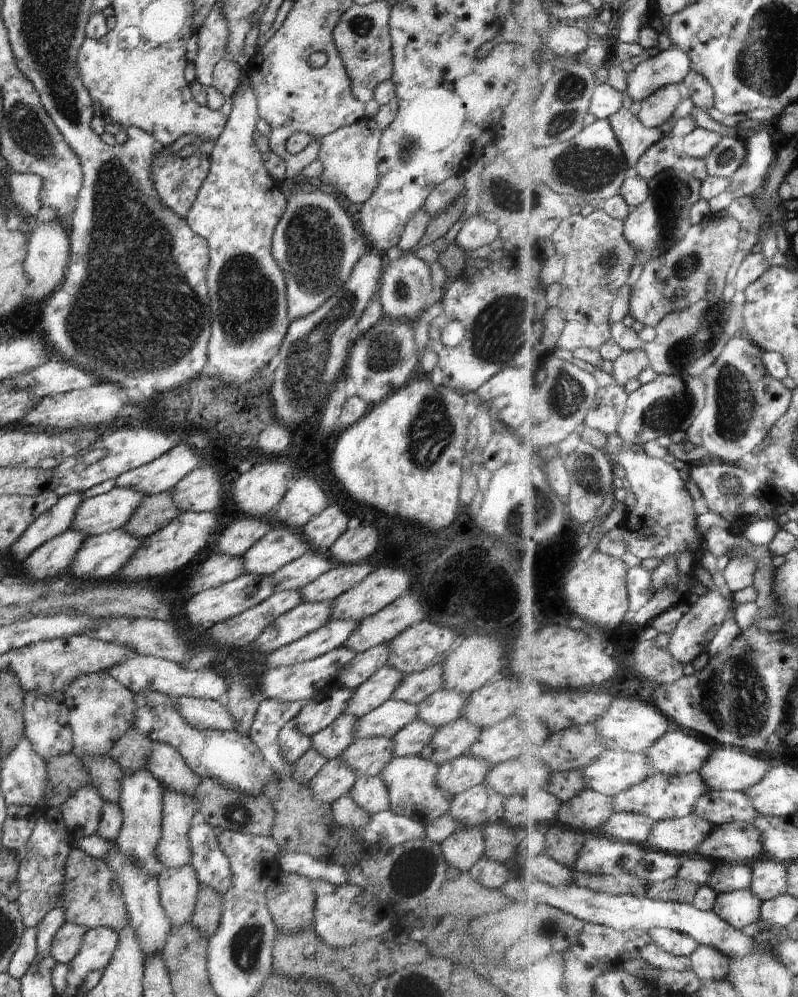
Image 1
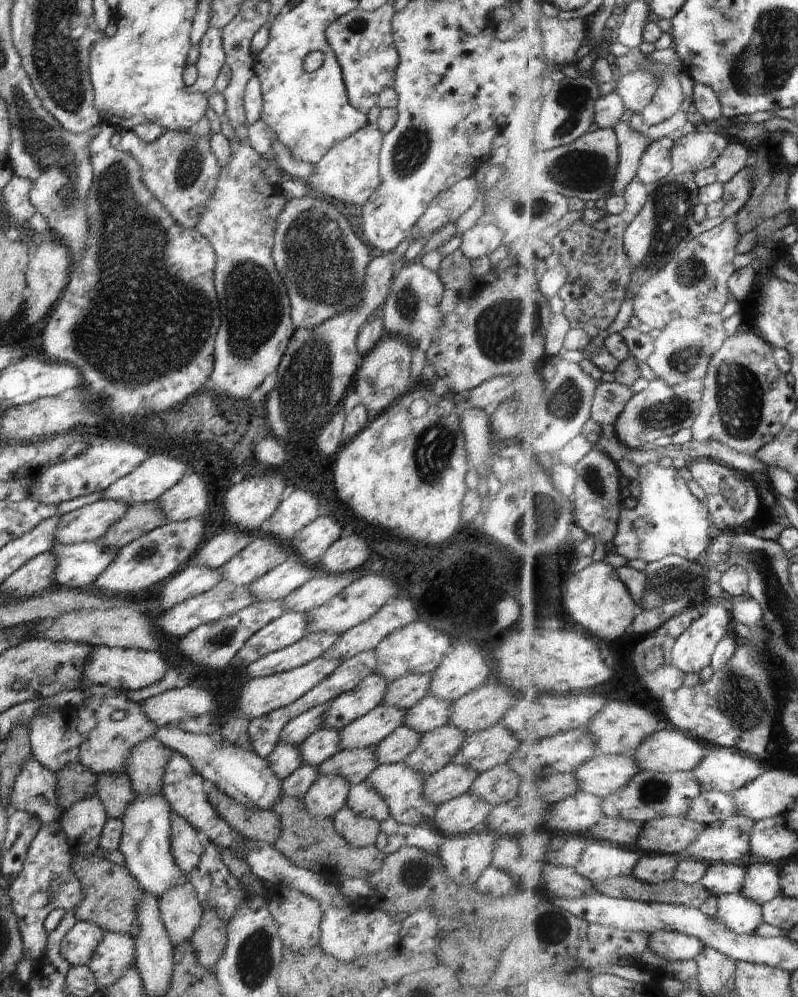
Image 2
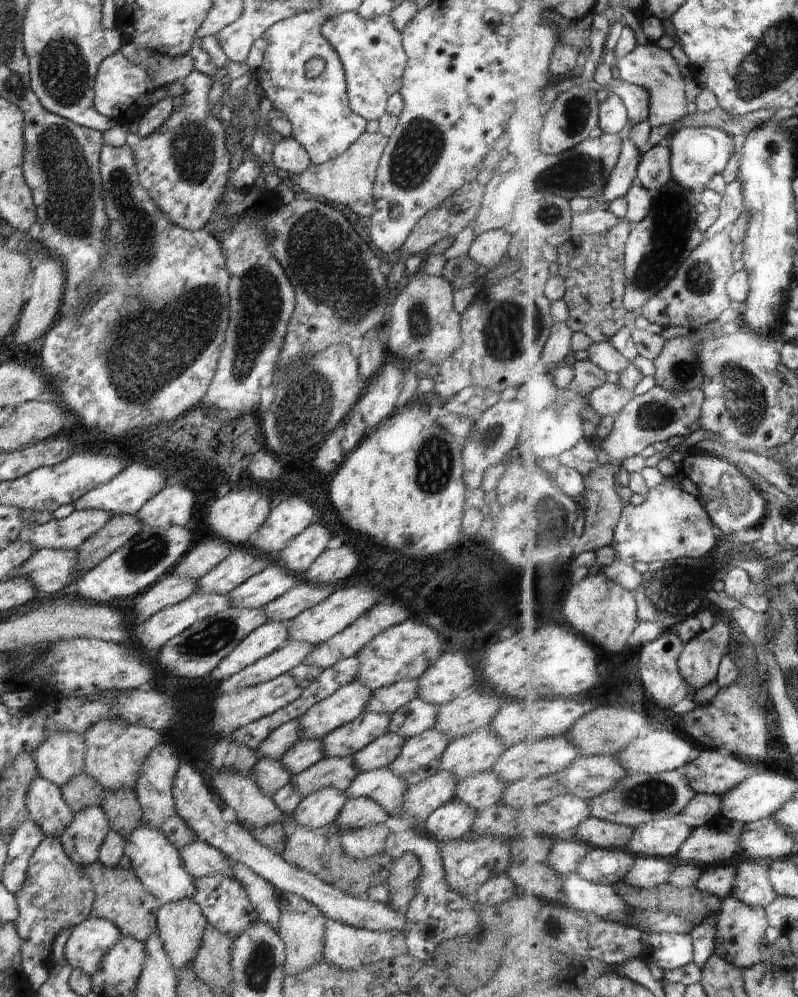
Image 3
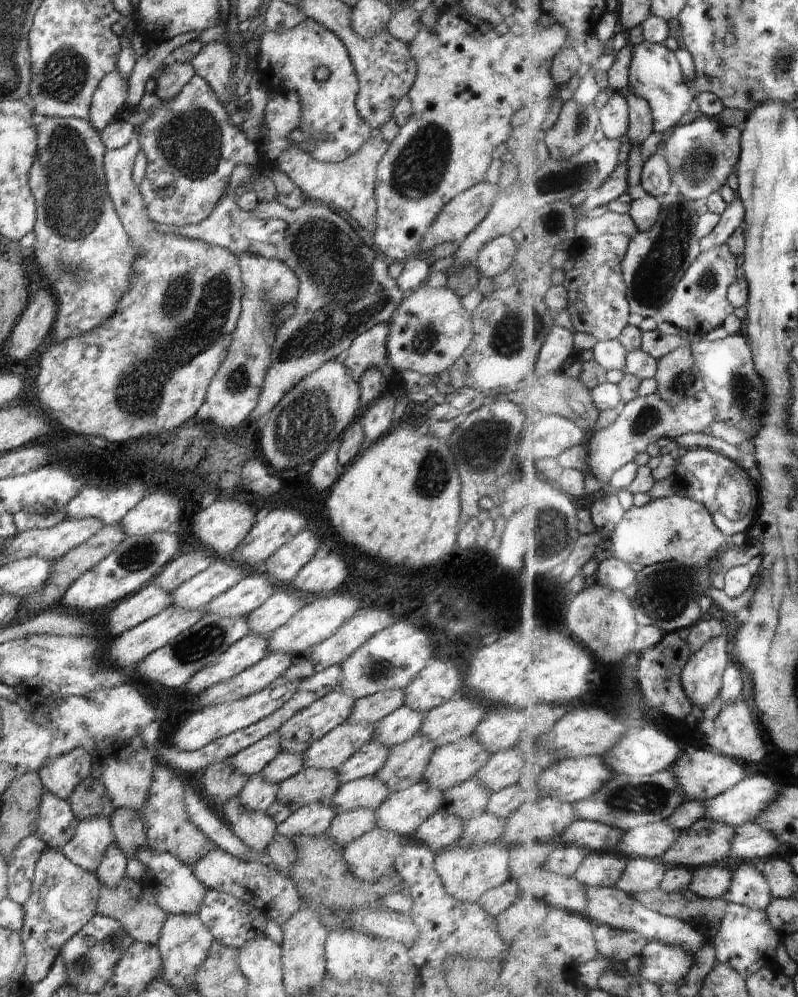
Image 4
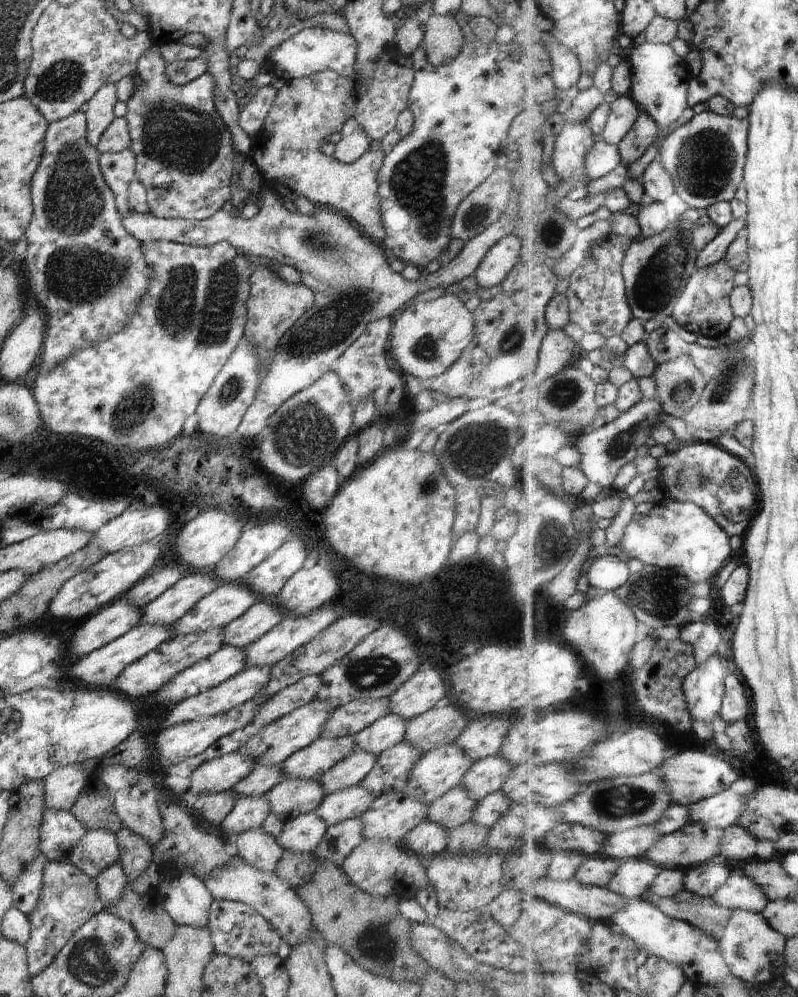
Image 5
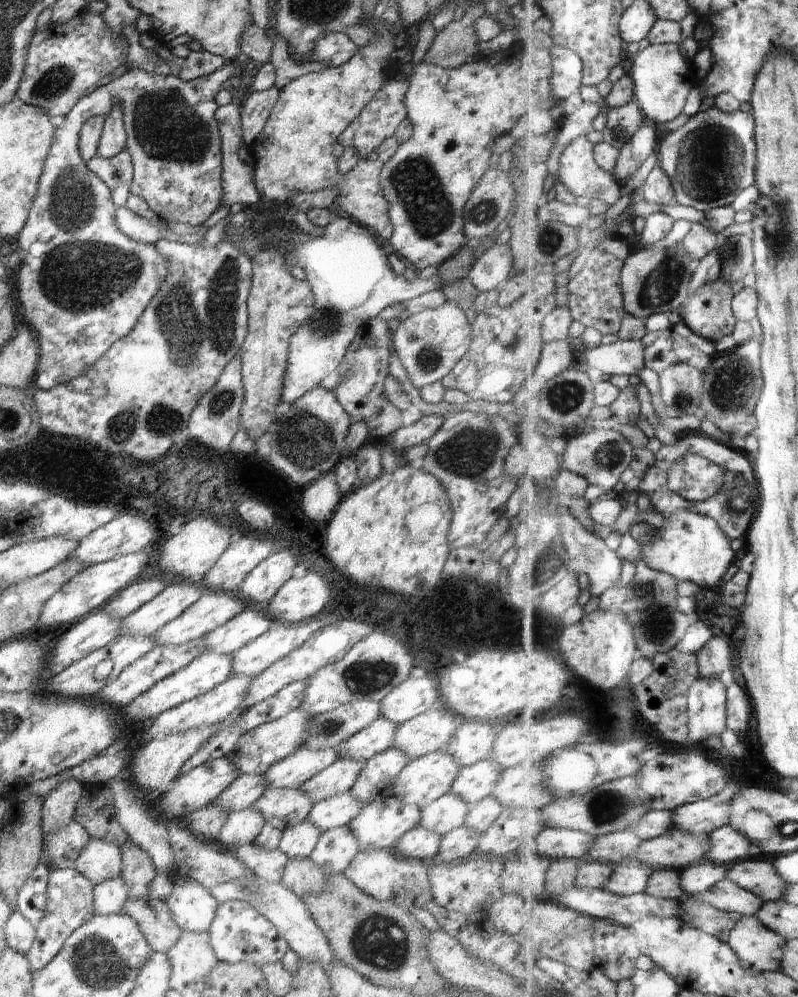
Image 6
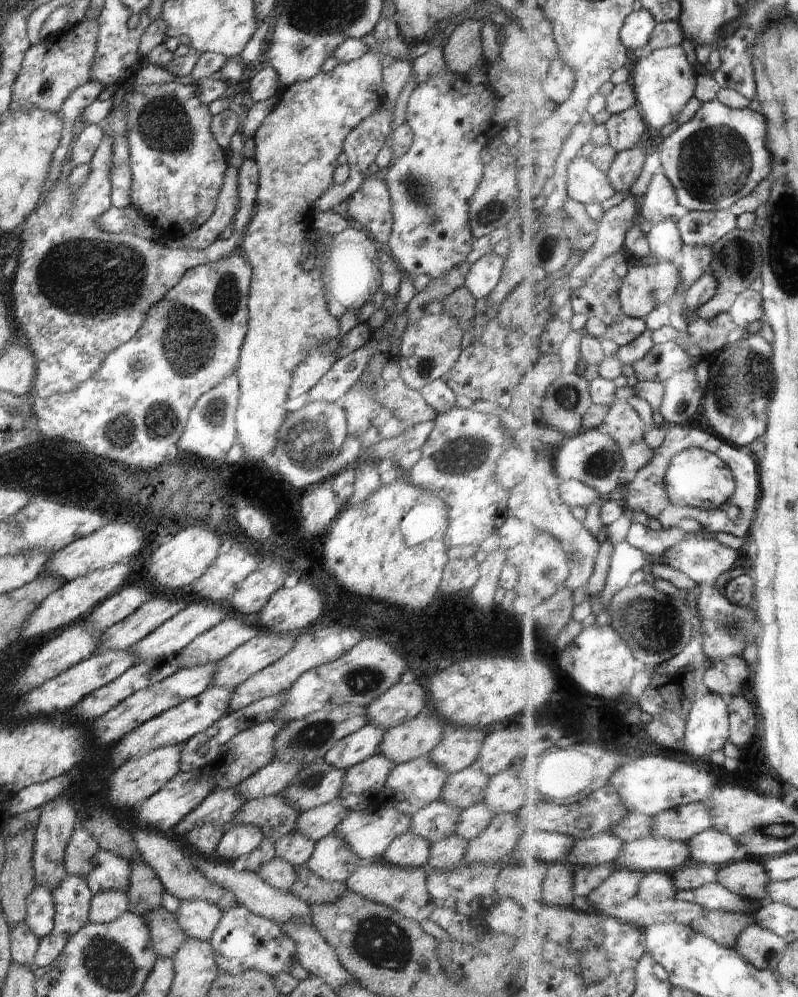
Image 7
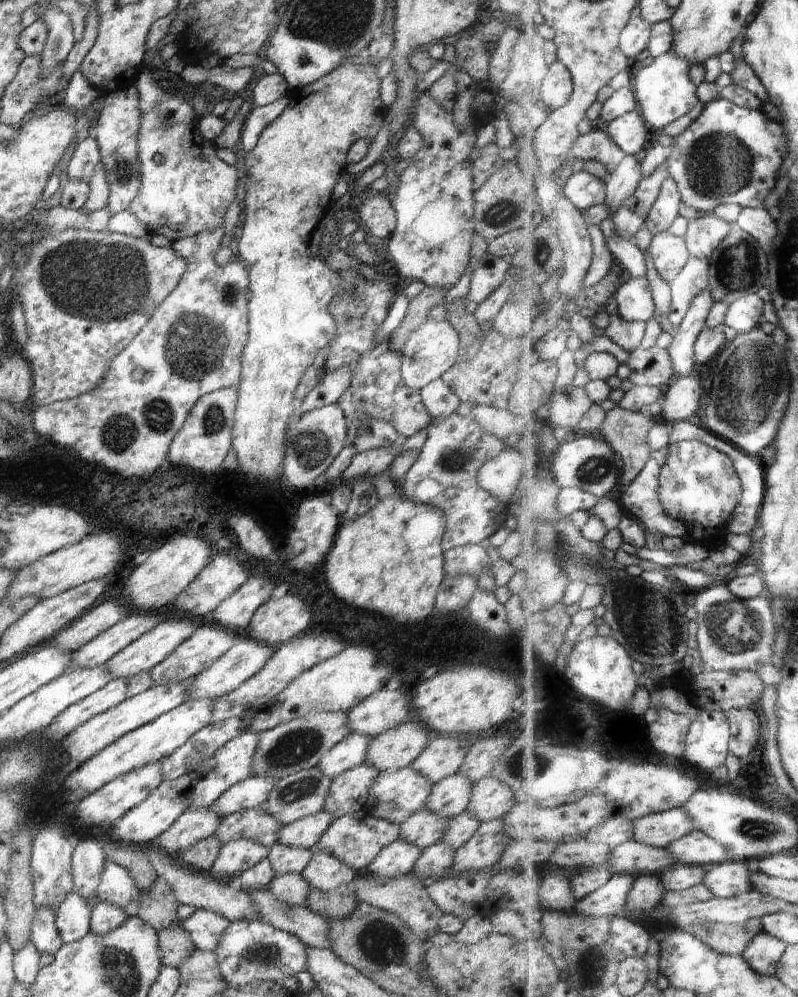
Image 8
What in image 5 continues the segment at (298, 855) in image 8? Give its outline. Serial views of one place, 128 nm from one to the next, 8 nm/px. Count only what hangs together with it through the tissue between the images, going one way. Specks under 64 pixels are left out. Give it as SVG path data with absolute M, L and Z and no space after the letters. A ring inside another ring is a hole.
M315 813L286 819L277 841L284 851L313 853L327 831L327 824Z

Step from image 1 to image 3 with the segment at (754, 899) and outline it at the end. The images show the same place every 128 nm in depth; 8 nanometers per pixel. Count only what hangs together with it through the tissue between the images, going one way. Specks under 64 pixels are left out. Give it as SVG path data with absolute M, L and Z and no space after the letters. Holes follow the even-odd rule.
M734 895L723 900L724 908L718 915L717 953L724 958L729 958L729 961L736 966L752 968L752 966L762 962L762 958L758 958L758 954L768 944L766 934L768 934L768 928L771 924L767 909L763 906L748 906L746 902L740 902L740 899L737 899Z

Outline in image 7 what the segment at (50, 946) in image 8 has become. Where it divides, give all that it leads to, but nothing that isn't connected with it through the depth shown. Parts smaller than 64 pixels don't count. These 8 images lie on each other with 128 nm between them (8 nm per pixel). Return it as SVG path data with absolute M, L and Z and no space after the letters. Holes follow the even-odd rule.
M36 885L25 900L27 915L25 924L39 938L54 930L55 906L53 896L44 885Z

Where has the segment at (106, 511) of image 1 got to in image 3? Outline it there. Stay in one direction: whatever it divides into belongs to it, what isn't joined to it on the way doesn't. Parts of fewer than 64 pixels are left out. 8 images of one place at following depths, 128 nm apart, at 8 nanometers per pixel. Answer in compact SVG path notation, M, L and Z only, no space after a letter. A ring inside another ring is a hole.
M74 511L61 520L50 520L43 525L32 525L20 531L19 540L37 550L54 549L76 551L85 540L97 533L112 514L106 511Z

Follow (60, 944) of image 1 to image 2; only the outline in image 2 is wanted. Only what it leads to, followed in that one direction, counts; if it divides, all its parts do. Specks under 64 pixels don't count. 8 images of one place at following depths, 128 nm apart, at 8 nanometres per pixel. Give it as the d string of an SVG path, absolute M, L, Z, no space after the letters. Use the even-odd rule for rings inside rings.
M77 921L62 942L63 957L74 966L87 966L105 930L91 922Z

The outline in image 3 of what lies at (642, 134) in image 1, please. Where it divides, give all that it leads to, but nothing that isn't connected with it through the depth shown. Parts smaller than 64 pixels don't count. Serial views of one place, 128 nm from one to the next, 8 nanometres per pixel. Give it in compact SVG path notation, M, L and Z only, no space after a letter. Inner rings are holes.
M629 138L623 140L623 153L617 169L610 177L609 185L604 192L600 193L596 200L598 202L613 203L622 197L627 197L631 191L634 180L639 177L639 166L642 155L638 152L636 144Z

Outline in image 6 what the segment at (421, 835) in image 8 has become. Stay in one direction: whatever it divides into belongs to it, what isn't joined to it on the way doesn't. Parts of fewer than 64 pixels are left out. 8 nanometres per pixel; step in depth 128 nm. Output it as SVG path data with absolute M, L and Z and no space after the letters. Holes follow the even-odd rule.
M450 793L442 795L421 810L420 826L443 837L465 824L469 805L459 796Z

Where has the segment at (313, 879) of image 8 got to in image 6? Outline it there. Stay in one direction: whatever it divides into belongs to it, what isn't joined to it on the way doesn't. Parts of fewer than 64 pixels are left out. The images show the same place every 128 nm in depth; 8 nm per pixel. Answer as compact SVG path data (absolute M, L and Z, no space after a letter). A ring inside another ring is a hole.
M349 824L321 833L312 854L312 859L325 875L342 875L361 851L357 836Z

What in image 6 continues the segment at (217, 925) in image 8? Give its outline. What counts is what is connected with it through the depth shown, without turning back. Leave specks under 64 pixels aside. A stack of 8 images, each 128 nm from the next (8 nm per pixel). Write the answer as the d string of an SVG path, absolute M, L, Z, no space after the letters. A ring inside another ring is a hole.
M182 876L174 879L172 893L165 903L181 930L193 933L208 932L219 905L209 889Z

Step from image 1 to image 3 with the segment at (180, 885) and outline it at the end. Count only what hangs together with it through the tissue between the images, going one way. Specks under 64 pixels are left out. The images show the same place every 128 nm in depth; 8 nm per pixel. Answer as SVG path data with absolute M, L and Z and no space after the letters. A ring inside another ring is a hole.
M190 899L168 903L158 909L157 931L159 932L164 950L170 957L170 962L172 963L177 978L178 973L180 973L186 965L191 964L198 954L206 925L207 920L201 913L200 907Z

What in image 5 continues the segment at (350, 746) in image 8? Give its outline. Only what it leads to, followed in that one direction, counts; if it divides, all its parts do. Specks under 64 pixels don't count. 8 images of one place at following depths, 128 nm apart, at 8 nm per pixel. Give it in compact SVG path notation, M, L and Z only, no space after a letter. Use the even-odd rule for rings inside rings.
M389 712L352 736L356 750L372 753L377 757L387 748L403 742L407 722L401 716Z

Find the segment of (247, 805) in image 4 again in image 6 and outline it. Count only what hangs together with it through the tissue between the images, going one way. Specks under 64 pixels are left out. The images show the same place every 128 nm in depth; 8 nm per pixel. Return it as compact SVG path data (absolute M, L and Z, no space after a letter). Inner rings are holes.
M253 806L231 812L216 840L226 848L234 850L240 845L254 842L265 823L265 818L257 810L255 811Z

